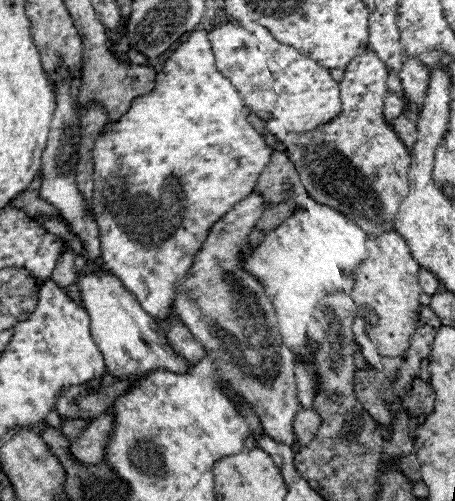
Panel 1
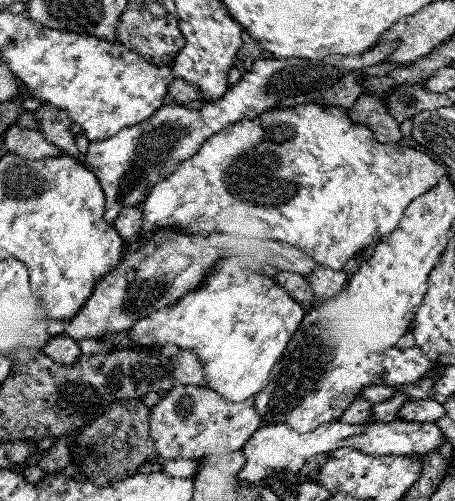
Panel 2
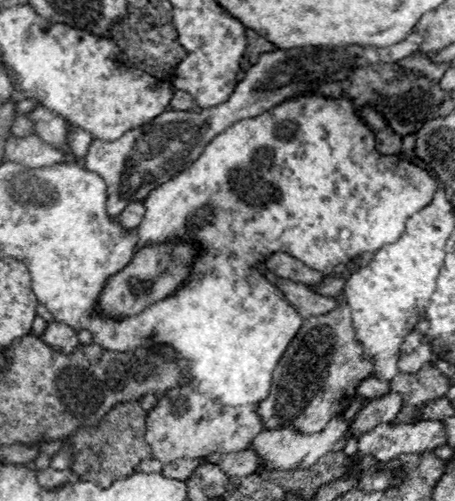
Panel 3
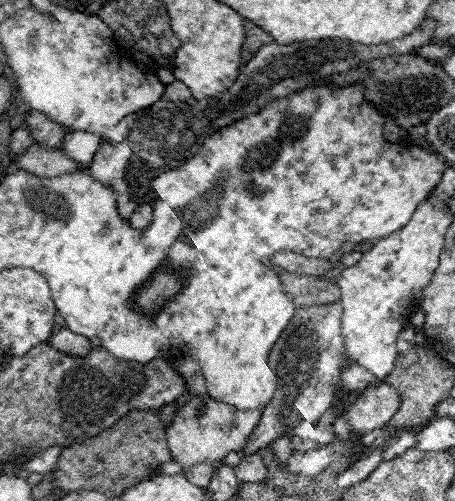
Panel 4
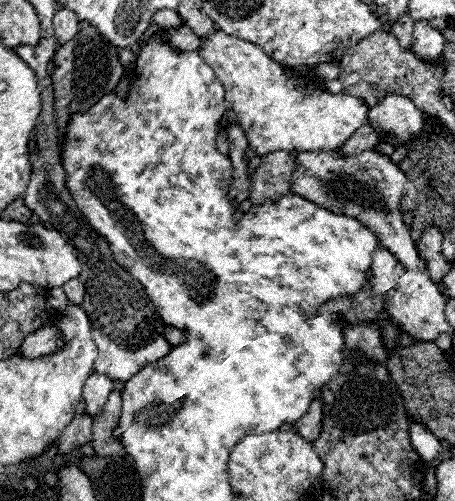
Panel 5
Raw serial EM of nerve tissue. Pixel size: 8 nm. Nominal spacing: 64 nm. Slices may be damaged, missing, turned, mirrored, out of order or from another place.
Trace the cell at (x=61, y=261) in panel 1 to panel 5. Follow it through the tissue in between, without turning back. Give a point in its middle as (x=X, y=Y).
(x=74, y=290)

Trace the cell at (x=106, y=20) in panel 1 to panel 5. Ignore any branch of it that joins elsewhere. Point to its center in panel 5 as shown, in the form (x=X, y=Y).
(x=66, y=24)

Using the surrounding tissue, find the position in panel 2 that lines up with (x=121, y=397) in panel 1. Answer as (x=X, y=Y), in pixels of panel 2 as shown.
(x=70, y=159)

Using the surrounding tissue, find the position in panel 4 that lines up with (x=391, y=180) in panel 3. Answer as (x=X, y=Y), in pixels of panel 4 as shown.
(x=400, y=165)

